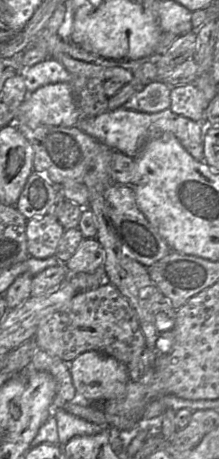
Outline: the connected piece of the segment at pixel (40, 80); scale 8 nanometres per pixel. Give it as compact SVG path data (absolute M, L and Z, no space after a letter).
M53 58L25 68L25 71L20 71L20 73L25 79L28 93L32 93L47 84L71 83L73 77L59 61Z

